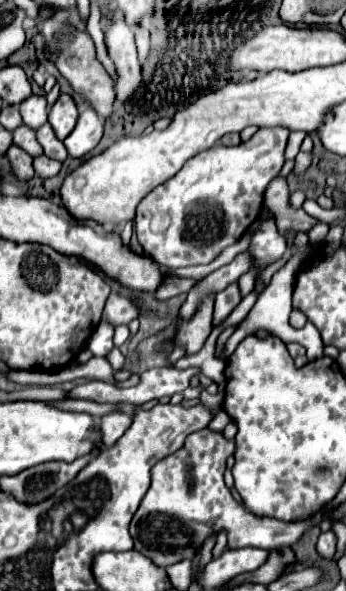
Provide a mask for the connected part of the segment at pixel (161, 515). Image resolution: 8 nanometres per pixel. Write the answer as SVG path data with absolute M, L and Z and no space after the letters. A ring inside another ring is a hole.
M204 428L190 434L182 450L160 460L152 468L152 484L130 522L134 550L146 554L156 566L168 568L180 560L194 562L204 542L210 536L218 536L222 530L228 536L228 550L246 546L270 550L292 546L312 524L322 520L322 512L302 522L278 522L274 518L258 518L244 510L224 484L226 460L234 450L234 438L228 440L222 432Z

